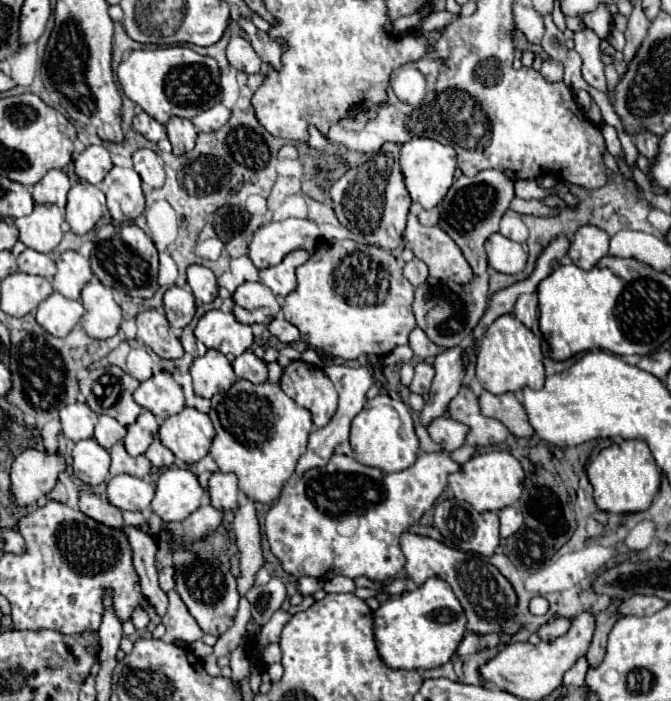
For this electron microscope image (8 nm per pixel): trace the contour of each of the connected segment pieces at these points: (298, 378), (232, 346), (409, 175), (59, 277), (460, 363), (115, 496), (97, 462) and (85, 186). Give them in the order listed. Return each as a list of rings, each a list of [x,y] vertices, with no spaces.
[[[303,360],[291,362],[281,376],[281,390],[313,414],[313,424],[323,428],[337,410],[337,390],[325,372]]]
[[[209,310],[195,328],[195,338],[207,348],[215,348],[227,356],[241,356],[253,344],[251,326],[239,324],[233,314]]]
[[[413,138],[401,146],[401,172],[405,178],[407,192],[413,202],[419,202],[425,210],[435,208],[447,194],[447,190],[453,184],[453,172],[455,172],[455,150],[451,146],[443,146],[437,140],[429,138]]]
[[[67,250],[57,260],[57,274],[53,278],[53,288],[71,300],[79,300],[81,288],[91,278],[93,272],[89,268],[89,260],[77,254],[75,250]]]
[[[453,346],[441,352],[435,362],[435,378],[429,392],[429,400],[421,412],[421,424],[427,426],[433,418],[445,414],[445,408],[453,396],[457,396],[461,388],[461,380],[465,376],[465,348]]]
[[[129,474],[113,476],[107,484],[107,498],[119,510],[141,512],[151,506],[153,496],[155,496],[155,488],[149,482]]]
[[[89,438],[89,440],[75,442],[71,456],[73,456],[75,476],[81,482],[85,482],[89,486],[97,486],[97,484],[109,480],[111,456],[105,448],[101,448],[97,444],[97,440]]]
[[[77,182],[67,194],[65,220],[75,234],[87,234],[89,230],[93,230],[97,220],[107,210],[105,195],[95,186],[96,184],[89,182]]]

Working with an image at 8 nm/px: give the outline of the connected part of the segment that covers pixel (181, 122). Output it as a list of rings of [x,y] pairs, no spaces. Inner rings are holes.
[[[173,116],[173,118],[165,124],[165,128],[167,128],[169,142],[173,144],[173,154],[175,154],[175,156],[187,154],[187,152],[191,152],[191,150],[195,148],[197,130],[195,130],[195,126],[191,124],[191,120]]]

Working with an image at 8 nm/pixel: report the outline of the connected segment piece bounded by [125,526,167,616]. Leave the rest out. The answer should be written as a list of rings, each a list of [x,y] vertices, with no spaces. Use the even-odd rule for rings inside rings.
[[[135,526],[125,528],[133,546],[133,564],[141,578],[141,590],[159,616],[167,610],[167,594],[159,588],[159,568],[155,566],[157,542]]]

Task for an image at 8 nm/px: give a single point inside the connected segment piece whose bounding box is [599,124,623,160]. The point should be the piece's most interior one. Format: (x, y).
(609, 133)

